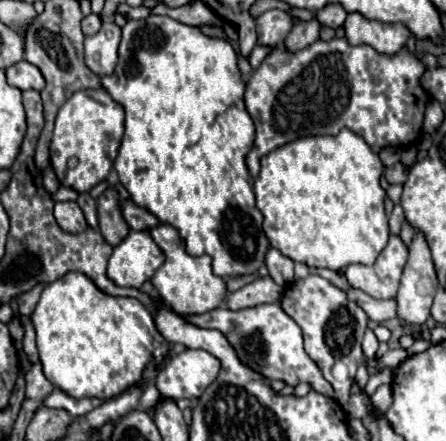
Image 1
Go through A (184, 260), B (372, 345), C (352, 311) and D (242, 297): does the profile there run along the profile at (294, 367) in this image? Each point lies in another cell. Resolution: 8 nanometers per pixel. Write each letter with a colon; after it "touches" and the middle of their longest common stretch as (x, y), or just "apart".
A: touches (206, 312)
B: apart
C: touches (305, 349)
D: touches (250, 306)

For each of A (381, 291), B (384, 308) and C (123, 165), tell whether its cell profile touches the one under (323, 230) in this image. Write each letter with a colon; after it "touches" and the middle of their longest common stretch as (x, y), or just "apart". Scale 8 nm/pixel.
A: touches (375, 259)
B: apart
C: touches (261, 214)

